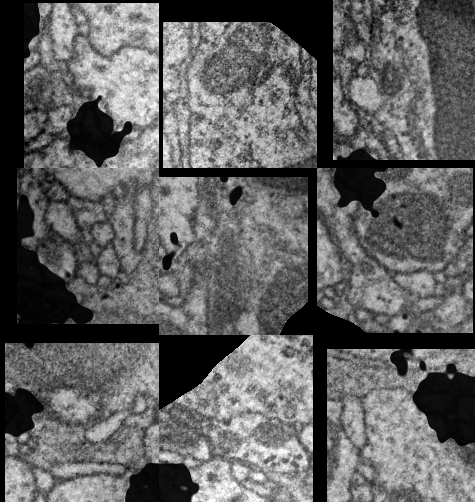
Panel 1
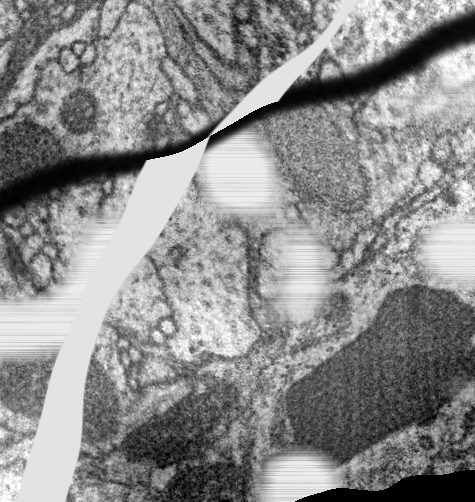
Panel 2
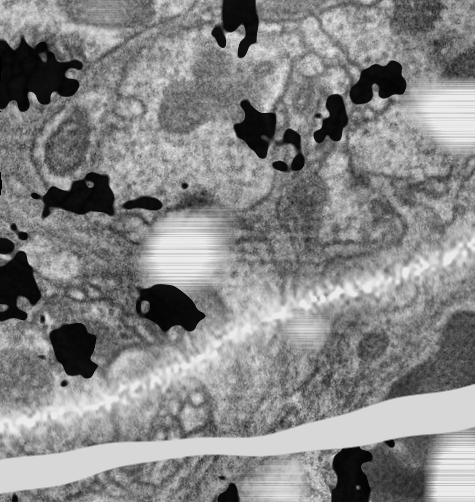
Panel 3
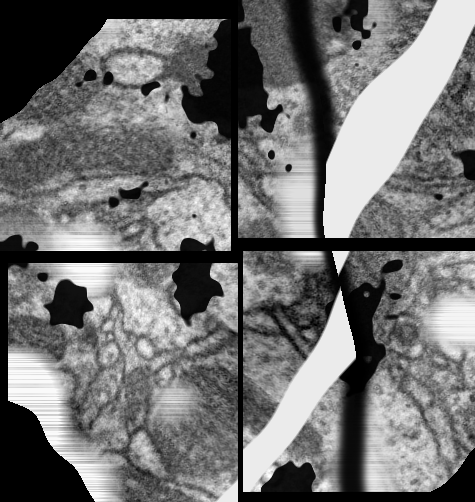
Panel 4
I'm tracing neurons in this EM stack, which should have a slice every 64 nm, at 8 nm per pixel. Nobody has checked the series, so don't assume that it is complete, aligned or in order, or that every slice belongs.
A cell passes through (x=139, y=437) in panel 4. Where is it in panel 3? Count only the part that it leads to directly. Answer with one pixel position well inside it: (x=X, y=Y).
(x=267, y=28)

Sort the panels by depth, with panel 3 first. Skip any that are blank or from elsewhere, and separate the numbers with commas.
3, 1, 2, 4

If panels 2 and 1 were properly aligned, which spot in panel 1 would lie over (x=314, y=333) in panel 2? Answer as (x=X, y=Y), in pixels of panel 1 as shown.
(x=401, y=108)

